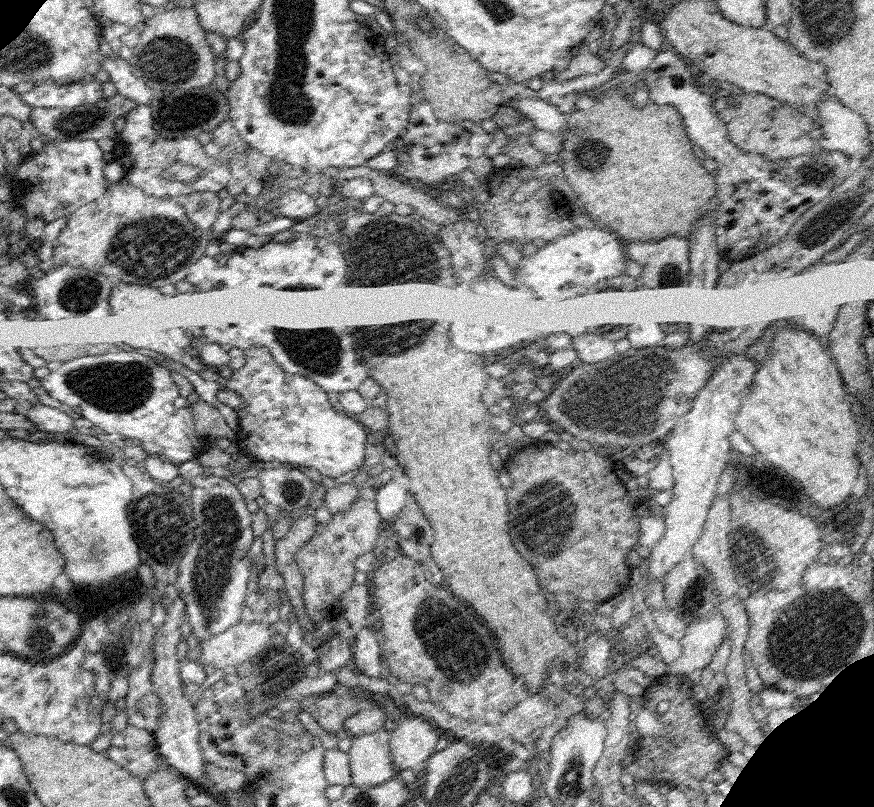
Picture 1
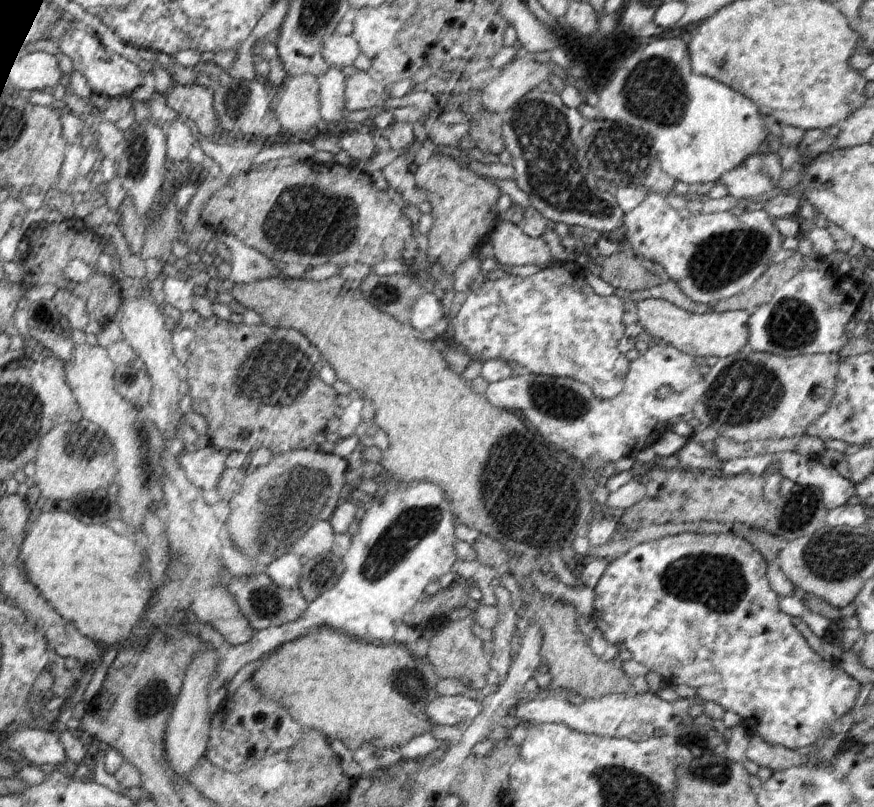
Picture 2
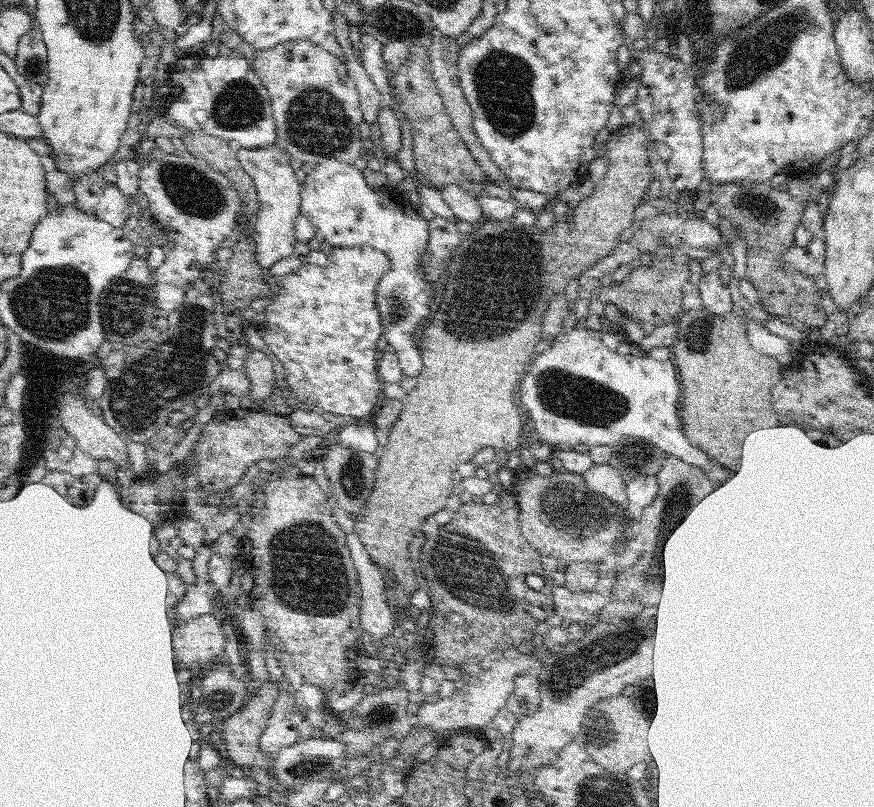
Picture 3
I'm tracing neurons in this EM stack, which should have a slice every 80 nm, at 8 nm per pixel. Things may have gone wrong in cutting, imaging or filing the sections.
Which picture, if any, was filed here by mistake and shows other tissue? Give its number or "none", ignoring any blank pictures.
none

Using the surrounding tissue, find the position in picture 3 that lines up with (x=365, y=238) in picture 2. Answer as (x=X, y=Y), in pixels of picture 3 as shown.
(x=306, y=515)

